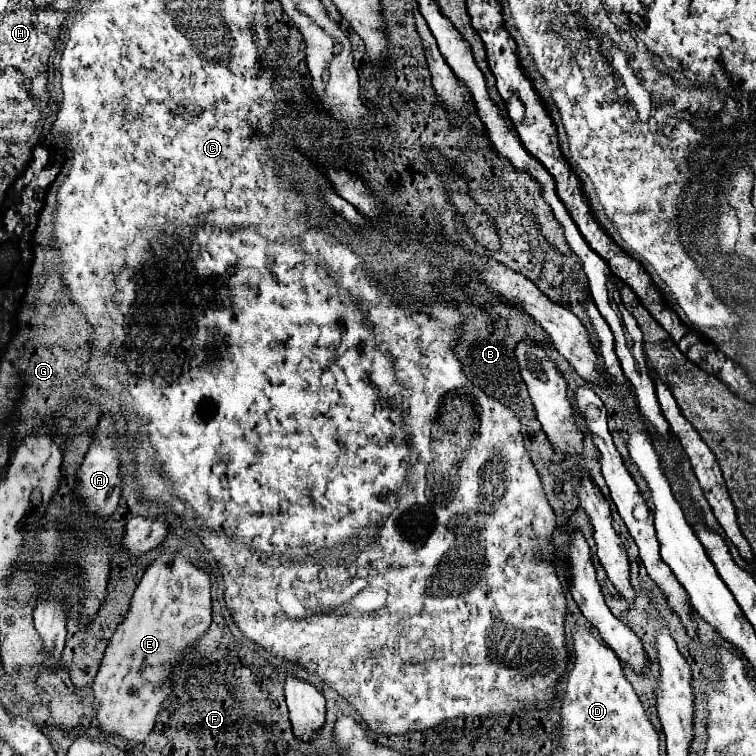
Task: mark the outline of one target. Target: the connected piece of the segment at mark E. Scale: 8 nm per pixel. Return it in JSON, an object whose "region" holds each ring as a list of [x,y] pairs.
{"region":[[[169,549],[161,553],[147,567],[139,587],[135,589],[131,609],[125,621],[115,631],[115,635],[111,637],[111,643],[105,651],[99,673],[93,681],[93,695],[95,695],[93,707],[95,707],[95,717],[99,719],[101,731],[107,735],[117,735],[127,741],[145,743],[155,725],[159,707],[171,691],[171,685],[167,683],[167,673],[171,673],[171,667],[183,655],[185,647],[189,643],[195,643],[209,629],[209,625],[211,625],[211,579],[209,575],[201,567],[193,565],[177,549]]]}

